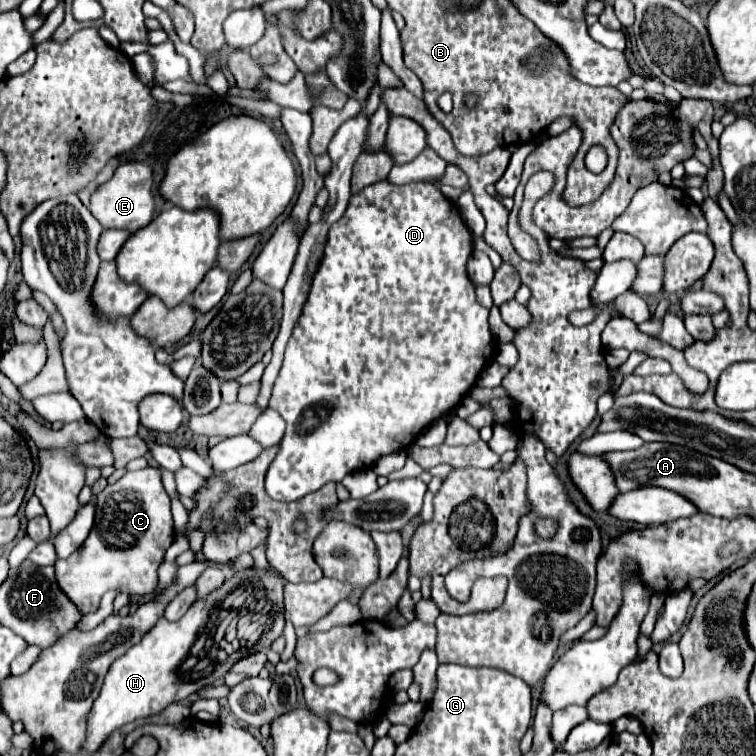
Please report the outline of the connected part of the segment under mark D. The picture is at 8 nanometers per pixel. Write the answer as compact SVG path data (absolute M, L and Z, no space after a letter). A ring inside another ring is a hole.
M378 181L362 191L350 195L346 213L340 221L336 221L326 239L324 255L318 265L318 271L312 281L312 289L308 295L308 301L302 309L302 315L298 317L294 331L290 335L290 341L286 345L284 363L278 373L278 379L272 389L272 397L268 407L278 411L282 419L286 421L286 433L278 445L278 455L268 467L266 473L266 491L272 499L278 501L296 501L312 491L318 491L322 485L330 481L342 481L350 471L356 471L358 467L372 467L376 459L382 455L404 451L416 441L416 435L422 431L422 427L430 425L436 417L450 411L454 405L462 401L462 397L476 385L476 379L482 371L482 367L492 359L496 341L488 327L488 309L482 307L476 301L474 285L468 279L466 273L466 261L472 253L472 233L464 225L460 211L454 201L446 199L436 185L430 183L406 183L406 185L394 185L390 181Z

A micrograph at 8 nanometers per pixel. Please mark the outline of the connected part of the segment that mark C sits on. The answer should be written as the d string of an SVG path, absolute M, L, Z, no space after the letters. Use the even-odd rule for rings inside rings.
M146 467L142 471L128 471L96 495L96 521L86 543L68 559L56 561L58 587L82 615L96 611L102 595L116 587L130 595L152 593L158 579L156 571L172 541L170 497L162 485L160 469Z

